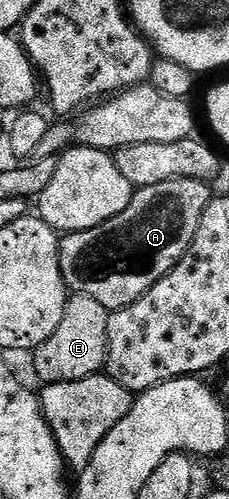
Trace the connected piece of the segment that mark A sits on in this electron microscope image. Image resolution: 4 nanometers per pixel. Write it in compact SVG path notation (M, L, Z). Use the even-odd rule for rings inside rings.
M183 178L164 180L164 184L143 186L135 189L132 204L128 204L128 208L124 208L120 216L112 216L112 220L96 228L65 235L58 243L58 259L67 291L92 296L92 300L104 304L104 308L111 312L128 308L128 304L132 304L134 299L148 289L148 284L163 278L186 255L196 236L196 228L200 228L200 220L210 203L210 188L210 182Z

